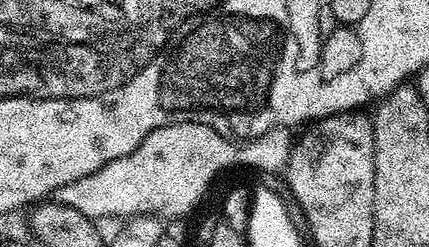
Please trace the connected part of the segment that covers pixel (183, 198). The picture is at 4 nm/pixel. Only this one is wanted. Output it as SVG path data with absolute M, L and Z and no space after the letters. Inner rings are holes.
M197 122L161 126L147 135L137 150L125 154L125 158L117 158L101 166L101 170L61 186L53 193L53 200L56 204L81 210L81 214L96 222L103 222L106 216L183 216L198 206L211 179L234 164L282 173L293 143L293 136L287 132L290 131L283 126L271 128L264 136L239 143Z

